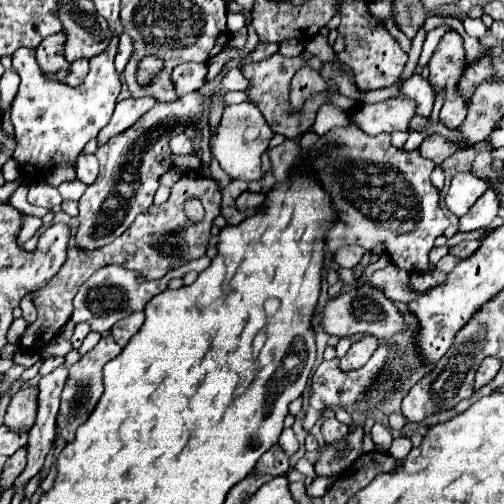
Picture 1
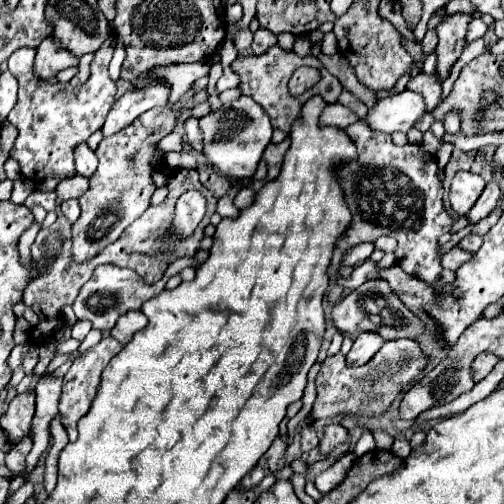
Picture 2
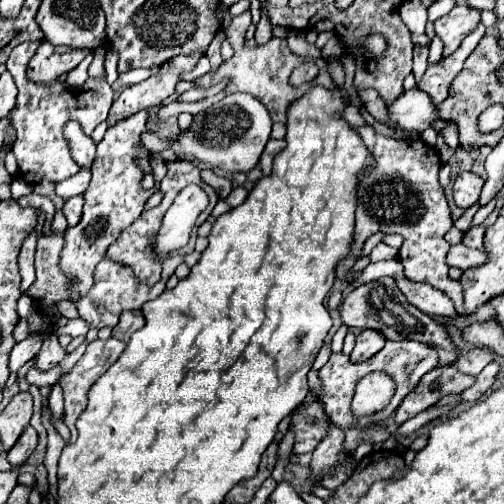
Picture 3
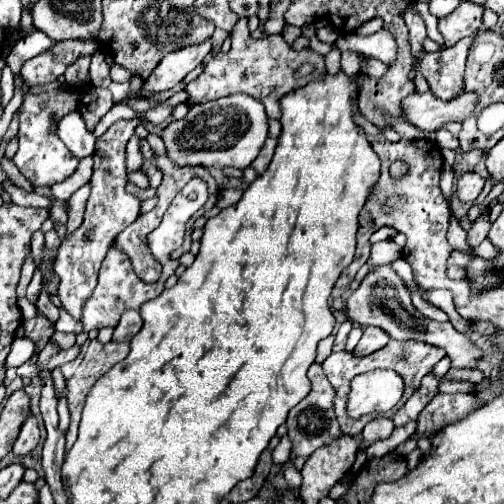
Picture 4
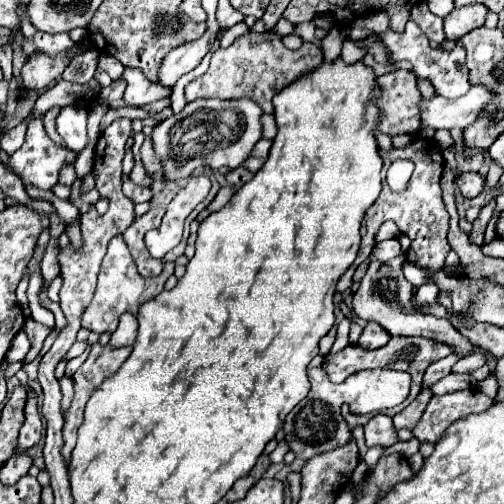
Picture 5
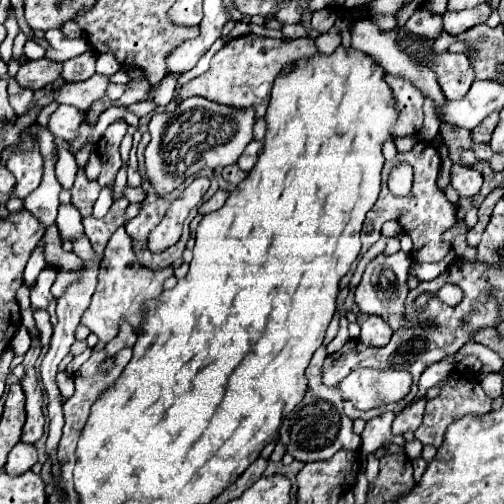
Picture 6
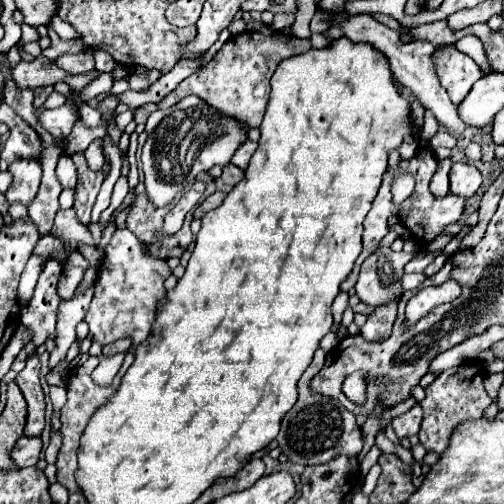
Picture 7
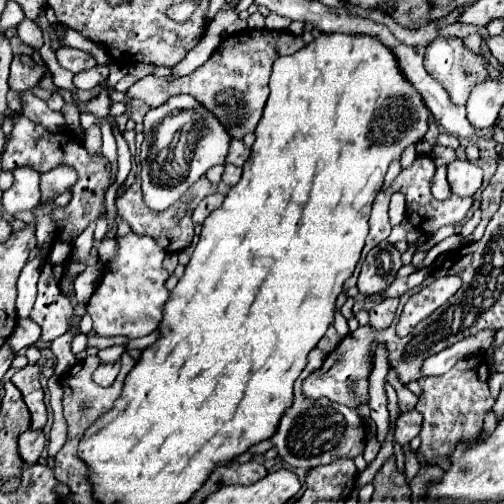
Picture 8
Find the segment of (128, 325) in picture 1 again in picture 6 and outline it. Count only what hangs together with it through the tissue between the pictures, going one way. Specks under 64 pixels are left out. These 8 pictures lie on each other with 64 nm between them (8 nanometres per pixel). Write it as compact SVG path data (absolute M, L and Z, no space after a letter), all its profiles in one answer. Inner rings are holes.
M122 324L118 336L116 336L114 340L110 340L104 350L116 354L116 352L120 352L120 350L124 350L124 348L132 348L134 342L136 342L136 334L134 334L132 326L130 326L130 324Z

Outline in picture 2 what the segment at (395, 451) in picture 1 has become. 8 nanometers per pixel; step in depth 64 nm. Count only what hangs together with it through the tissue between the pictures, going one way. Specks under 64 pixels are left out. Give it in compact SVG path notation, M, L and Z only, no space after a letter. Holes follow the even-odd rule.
M396 438L394 444L392 444L392 452L394 452L396 456L400 456L400 458L408 458L410 452L412 452L412 448L410 448L408 440L404 440L404 438Z

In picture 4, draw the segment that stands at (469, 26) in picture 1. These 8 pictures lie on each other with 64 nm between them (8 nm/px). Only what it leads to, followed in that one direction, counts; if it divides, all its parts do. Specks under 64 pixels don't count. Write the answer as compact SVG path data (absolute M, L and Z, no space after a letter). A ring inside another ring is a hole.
M410 36L410 52L412 58L420 56L416 64L428 80L430 90L442 100L452 100L464 94L464 64L472 40L462 38L458 44L440 52L426 52L422 42L424 36Z

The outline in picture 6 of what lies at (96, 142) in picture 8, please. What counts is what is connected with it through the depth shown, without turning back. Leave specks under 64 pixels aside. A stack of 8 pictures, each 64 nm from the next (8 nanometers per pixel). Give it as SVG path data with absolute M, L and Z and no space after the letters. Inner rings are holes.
M94 146L92 152L90 152L90 158L88 158L86 166L84 166L86 176L88 176L90 180L94 180L94 178L100 174L100 168L102 168L102 160L100 160L100 154L96 154L96 146Z

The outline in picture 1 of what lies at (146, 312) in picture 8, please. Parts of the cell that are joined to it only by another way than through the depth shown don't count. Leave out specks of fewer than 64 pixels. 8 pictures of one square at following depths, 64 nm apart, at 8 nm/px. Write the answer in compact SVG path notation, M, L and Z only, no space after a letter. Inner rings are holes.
M200 258L200 260L194 260L194 262L188 262L188 264L182 264L180 268L174 268L170 270L166 276L162 276L160 280L144 280L138 272L134 270L124 270L120 266L104 266L100 270L96 270L90 280L86 280L76 298L74 298L74 312L72 312L72 320L78 324L78 322L88 322L92 326L92 330L96 332L106 332L110 330L120 318L136 312L136 310L144 310L144 304L166 290L170 278L182 278L186 272L190 270L196 270L196 272L202 272L206 266L210 264L210 258Z

